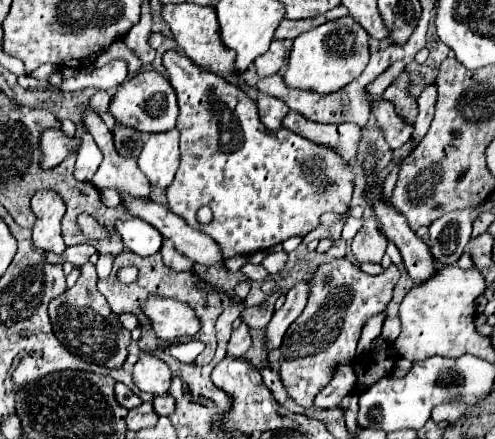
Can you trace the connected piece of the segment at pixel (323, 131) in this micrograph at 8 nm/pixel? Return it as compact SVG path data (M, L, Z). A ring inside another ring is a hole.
M289 112L283 126L325 146L335 148L349 164L357 158L361 128L357 124L319 124L303 118L299 112Z

